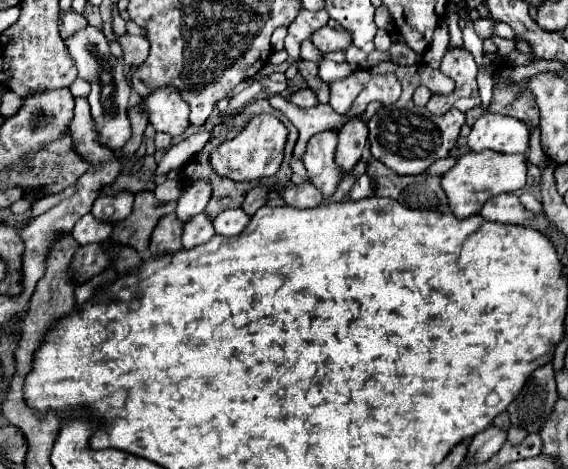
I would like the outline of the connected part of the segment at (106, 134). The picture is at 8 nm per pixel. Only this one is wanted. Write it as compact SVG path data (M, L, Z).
M88 25L88 27L76 31L64 43L66 43L70 59L74 61L76 69L78 69L78 77L86 79L92 85L92 91L88 95L88 103L92 107L92 119L96 123L98 143L104 145L110 151L120 149L132 133L130 131L130 121L128 121L128 115L126 115L128 97L130 97L130 83L126 79L122 61L112 57L108 41L104 37L104 31L100 27L94 27L94 25Z

